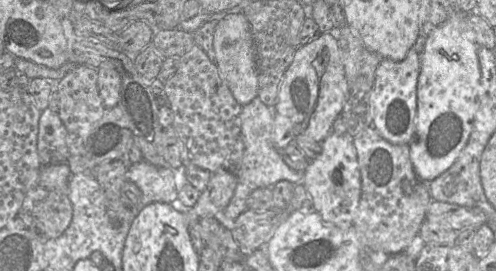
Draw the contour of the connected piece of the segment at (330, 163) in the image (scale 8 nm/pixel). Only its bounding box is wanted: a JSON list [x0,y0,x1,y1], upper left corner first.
[302,132,361,230]

